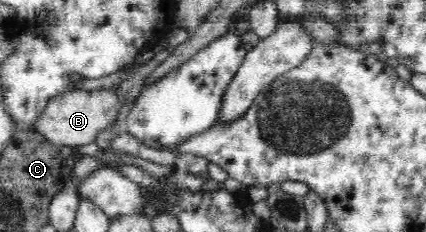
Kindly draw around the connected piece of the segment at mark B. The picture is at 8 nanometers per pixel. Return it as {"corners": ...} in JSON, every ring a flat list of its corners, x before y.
{"corners":[[74,90,69,94,62,95,53,100,48,108,45,108,45,116,37,125,39,132,50,142,62,147,80,146,94,142,96,134,106,128,108,124,114,122,122,102,118,100,118,95,114,91,96,90,96,92,86,92,86,90]]}

